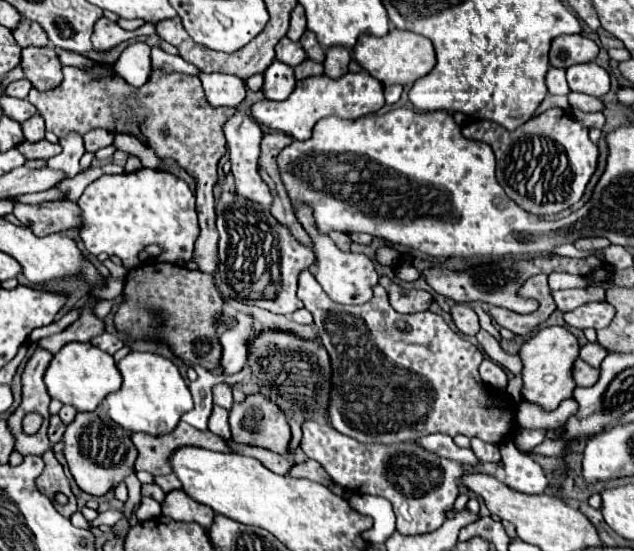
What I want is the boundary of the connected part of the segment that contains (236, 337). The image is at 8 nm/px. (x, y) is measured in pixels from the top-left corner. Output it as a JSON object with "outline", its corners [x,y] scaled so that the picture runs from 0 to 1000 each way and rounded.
{"outline":[[[374,572],[374,593],[349,608],[352,681],[371,681],[386,666],[386,619],[393,619],[393,612],[405,604],[409,593],[393,572]]]}

